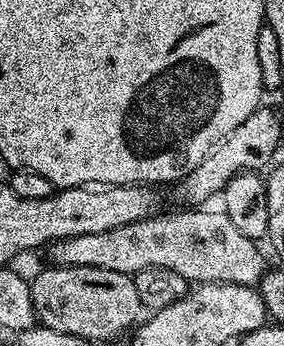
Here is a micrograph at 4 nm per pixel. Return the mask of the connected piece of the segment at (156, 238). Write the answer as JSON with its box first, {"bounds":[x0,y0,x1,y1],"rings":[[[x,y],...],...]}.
{"bounds":[48,208,268,287],"rings":[[[186,208],[176,214],[160,212],[155,216],[136,220],[132,224],[120,224],[116,228],[108,228],[108,232],[96,232],[88,236],[72,236],[52,242],[48,247],[50,262],[55,266],[71,266],[72,268],[108,268],[108,272],[136,275],[144,268],[169,268],[172,272],[180,272],[187,283],[223,282],[224,284],[244,284],[257,287],[262,275],[268,269],[264,255],[258,251],[259,243],[253,238],[244,236],[228,220],[221,209]]]}

